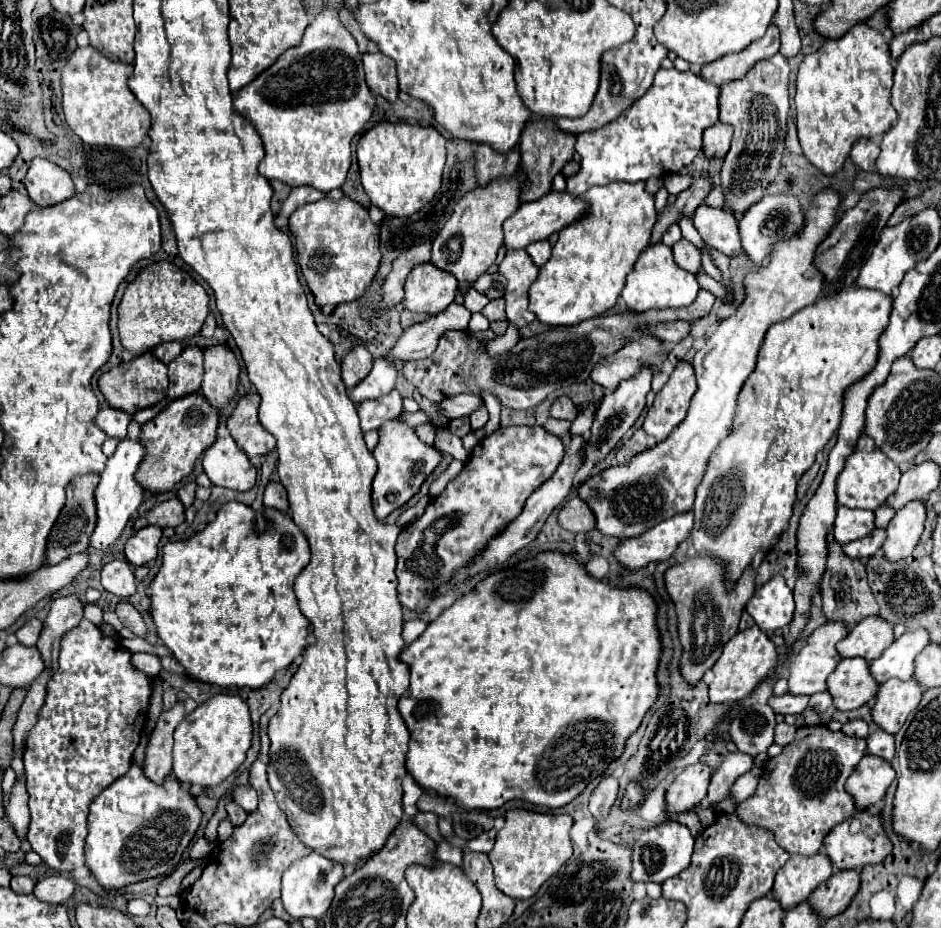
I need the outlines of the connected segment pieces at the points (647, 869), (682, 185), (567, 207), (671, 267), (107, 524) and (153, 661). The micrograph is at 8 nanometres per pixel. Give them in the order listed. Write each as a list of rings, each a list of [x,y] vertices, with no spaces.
[[[663,822],[655,828],[649,828],[641,834],[641,838],[633,846],[633,870],[631,878],[633,882],[659,882],[663,884],[667,878],[677,876],[691,864],[691,852],[693,852],[693,836],[687,826],[679,822]]]
[[[673,173],[664,178],[664,185],[669,194],[677,196],[692,184],[691,176],[688,174]]]
[[[565,190],[549,192],[549,194],[541,196],[535,202],[525,202],[523,206],[519,206],[515,216],[511,216],[511,220],[507,220],[507,224],[503,224],[505,246],[507,248],[525,248],[529,242],[549,238],[553,232],[559,232],[561,228],[581,220],[581,216],[585,216],[589,212],[587,206],[589,204],[585,200],[579,200],[577,196],[573,196],[573,194],[565,192]]]
[[[665,244],[649,246],[641,252],[637,258],[633,270],[627,274],[627,284],[621,292],[623,300],[633,312],[645,312],[651,308],[681,308],[691,304],[697,298],[699,284],[697,278],[691,276],[691,272],[679,268],[673,260],[673,252]]]
[[[121,440],[115,454],[107,460],[105,470],[101,472],[101,482],[97,486],[95,492],[95,500],[97,500],[97,526],[89,538],[89,546],[93,550],[105,550],[109,548],[123,532],[123,528],[127,526],[131,514],[139,508],[139,504],[143,502],[143,488],[139,486],[139,482],[135,480],[135,472],[139,468],[139,462],[145,456],[145,448],[137,442],[137,440]]]
[[[145,652],[133,654],[131,664],[133,664],[139,672],[143,672],[143,674],[147,672],[149,678],[155,678],[155,676],[159,674],[159,670],[161,670],[161,662],[159,662],[159,658],[153,656],[153,654],[145,654]]]

